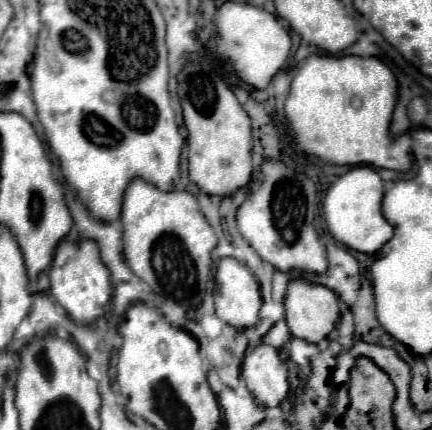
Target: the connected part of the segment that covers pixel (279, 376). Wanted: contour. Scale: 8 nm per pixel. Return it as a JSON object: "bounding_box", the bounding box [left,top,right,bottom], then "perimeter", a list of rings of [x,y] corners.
{"bounding_box":[242,344,288,406],"perimeter":[[[268,344],[246,352],[242,376],[260,406],[280,406],[288,396],[288,368],[280,354]]]}

